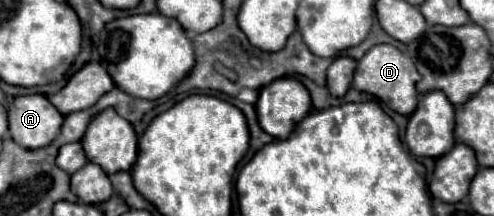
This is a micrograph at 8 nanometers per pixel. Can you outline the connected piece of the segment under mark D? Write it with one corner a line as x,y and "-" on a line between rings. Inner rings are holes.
375,45
359,61
357,71
355,71
355,79
353,79
353,87
359,89
359,91
375,95
389,109
393,109
393,111
409,117
415,111
415,107
417,107
415,83
419,79
421,79
421,75
413,67
413,61
409,57
405,57
397,47
393,47
393,45

